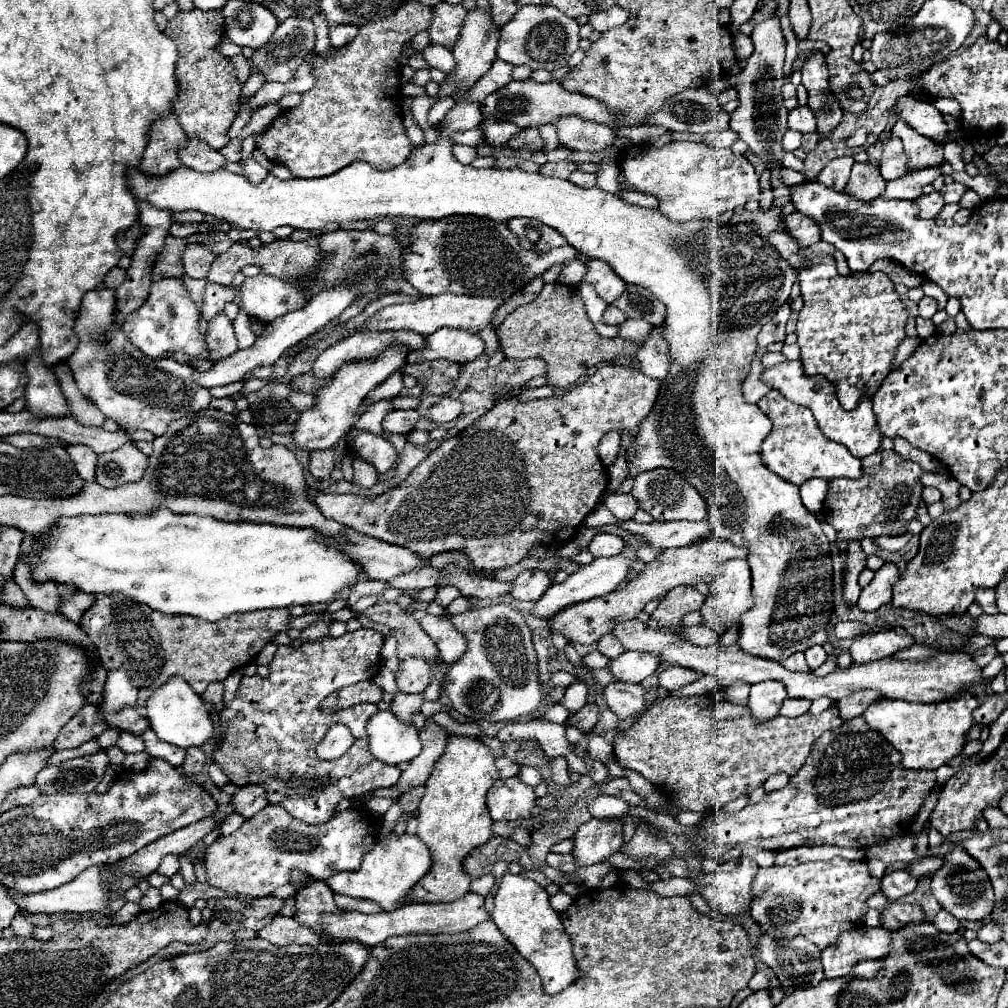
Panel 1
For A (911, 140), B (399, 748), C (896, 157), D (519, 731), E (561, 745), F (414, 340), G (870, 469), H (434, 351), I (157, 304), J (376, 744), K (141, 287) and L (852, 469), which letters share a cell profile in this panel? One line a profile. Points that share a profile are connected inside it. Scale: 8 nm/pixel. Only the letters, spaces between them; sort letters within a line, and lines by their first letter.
A
B J
C
D E
F
G
H
I
K
L

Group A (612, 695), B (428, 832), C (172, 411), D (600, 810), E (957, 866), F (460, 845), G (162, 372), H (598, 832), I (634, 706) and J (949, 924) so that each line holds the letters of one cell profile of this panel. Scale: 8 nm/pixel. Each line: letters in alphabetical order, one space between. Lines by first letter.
A I
B F
C G
D
E
H
J

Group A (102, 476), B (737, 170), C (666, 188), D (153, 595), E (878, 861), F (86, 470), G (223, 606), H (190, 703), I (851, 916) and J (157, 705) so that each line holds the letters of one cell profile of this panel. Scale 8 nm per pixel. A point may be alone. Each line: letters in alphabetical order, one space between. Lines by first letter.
A
B C
D G
E
F
H J
I

